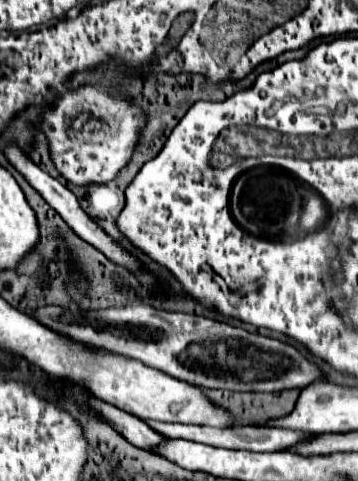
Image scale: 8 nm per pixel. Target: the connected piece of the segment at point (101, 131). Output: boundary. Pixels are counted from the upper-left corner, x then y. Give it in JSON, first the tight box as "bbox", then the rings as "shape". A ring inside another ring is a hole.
{"bbox":[41,85,145,183],"shape":[[[85,85],[77,91],[63,89],[55,107],[43,113],[41,129],[45,131],[51,147],[53,163],[59,173],[75,183],[107,183],[131,159],[141,127],[145,125],[143,111],[117,97],[109,87]]]}

